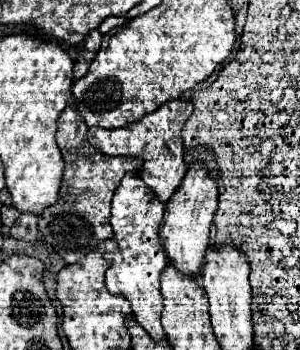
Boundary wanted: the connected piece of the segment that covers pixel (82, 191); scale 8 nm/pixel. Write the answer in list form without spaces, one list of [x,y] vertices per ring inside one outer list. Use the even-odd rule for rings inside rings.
[[[66,107],[58,119],[58,147],[64,155],[64,175],[60,197],[52,207],[46,207],[38,215],[38,231],[42,233],[46,245],[56,251],[66,263],[76,263],[86,253],[90,253],[100,241],[112,239],[110,225],[110,201],[120,185],[120,179],[130,171],[142,169],[142,159],[138,157],[108,157],[98,153],[86,141],[86,123],[74,111],[74,107]]]

